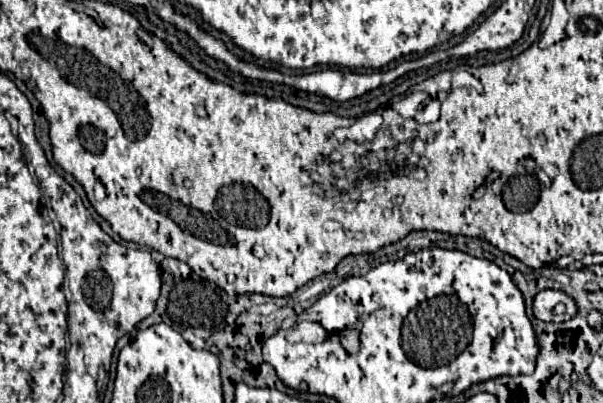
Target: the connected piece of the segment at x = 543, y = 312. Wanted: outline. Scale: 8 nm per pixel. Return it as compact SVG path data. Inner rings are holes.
M542 290L534 296L532 312L538 320L544 320L544 322L566 322L568 318L572 318L576 314L576 304L568 294L564 294L560 290ZM558 302L562 302L566 306L566 312L560 314L560 316L552 314L552 308Z

